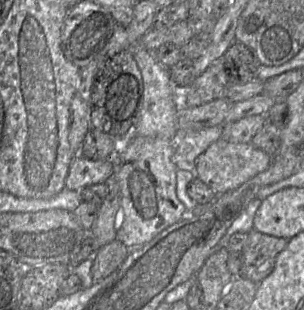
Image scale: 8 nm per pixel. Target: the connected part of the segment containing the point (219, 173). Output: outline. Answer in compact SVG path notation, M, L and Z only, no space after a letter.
M220 138L196 159L195 177L209 186L216 195L237 189L270 166L272 156L250 143L232 143Z

